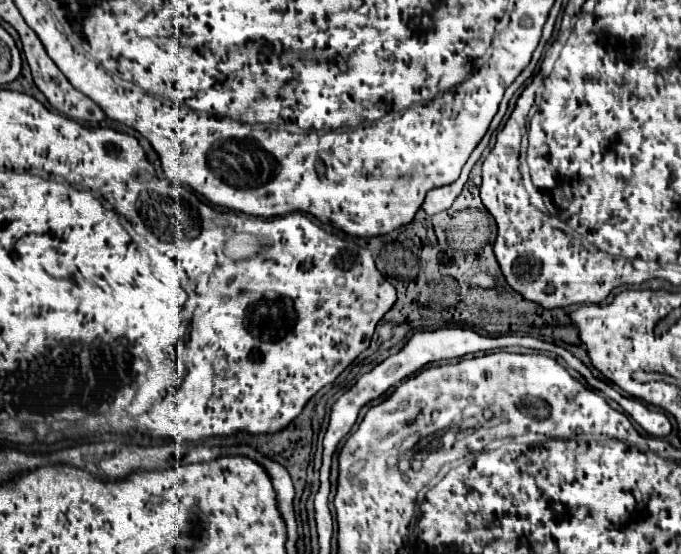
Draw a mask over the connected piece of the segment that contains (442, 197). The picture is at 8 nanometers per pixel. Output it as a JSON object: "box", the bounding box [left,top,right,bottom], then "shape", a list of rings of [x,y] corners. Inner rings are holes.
{"box":[422,161,474,215],"shape":[[[470,161],[470,163],[464,167],[460,179],[454,181],[452,185],[446,185],[446,187],[438,187],[438,189],[428,191],[428,193],[426,193],[426,199],[424,199],[424,203],[422,203],[422,209],[424,209],[428,215],[436,215],[436,213],[442,213],[442,211],[450,209],[452,203],[454,203],[454,199],[460,195],[462,187],[464,187],[464,183],[466,183],[466,179],[468,179],[468,173],[470,173],[472,165],[474,165],[474,163]]]}

